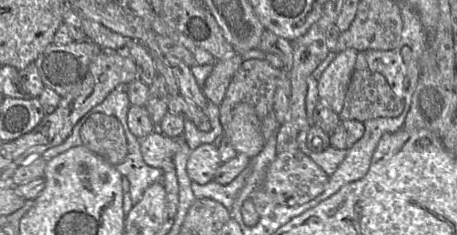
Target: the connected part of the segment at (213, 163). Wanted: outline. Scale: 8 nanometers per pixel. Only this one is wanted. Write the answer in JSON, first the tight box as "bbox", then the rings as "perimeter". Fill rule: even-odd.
{"bbox":[187,143,221,185],"perimeter":[[[213,143],[201,144],[189,154],[187,174],[192,181],[205,185],[214,181],[216,170],[221,163],[217,147]]]}

